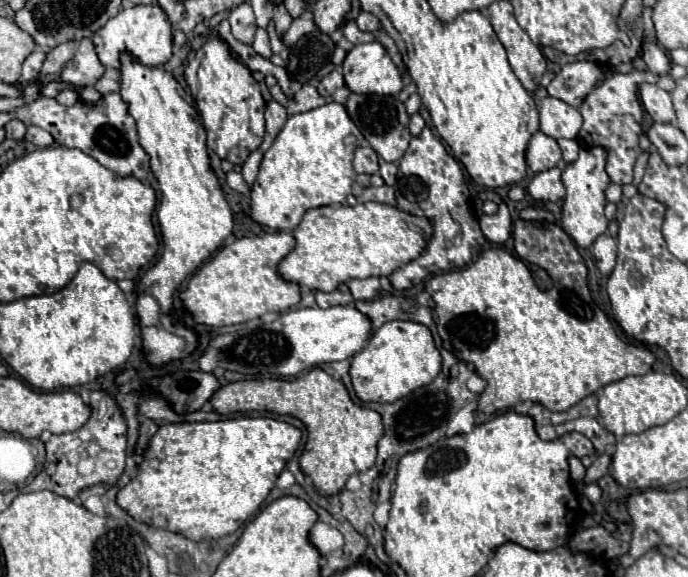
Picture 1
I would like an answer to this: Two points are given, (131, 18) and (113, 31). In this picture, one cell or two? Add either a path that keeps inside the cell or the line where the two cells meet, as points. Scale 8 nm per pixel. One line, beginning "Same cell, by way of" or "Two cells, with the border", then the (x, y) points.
Same cell, by way of (119, 23)

